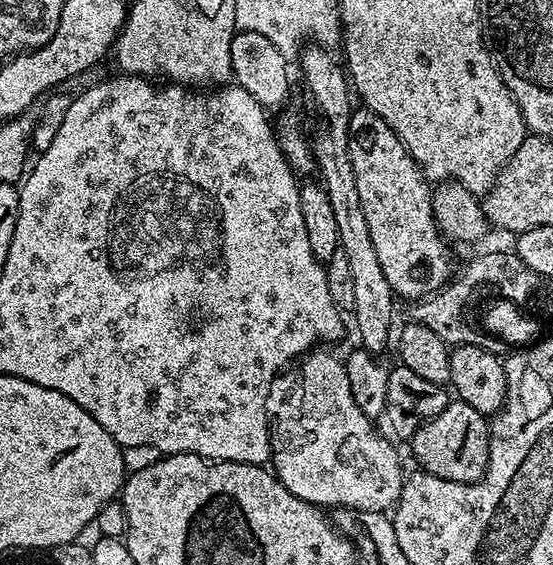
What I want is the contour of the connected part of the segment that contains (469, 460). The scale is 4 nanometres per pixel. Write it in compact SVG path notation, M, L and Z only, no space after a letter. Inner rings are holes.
M450 400L439 416L423 424L423 428L412 436L413 454L421 465L418 467L448 482L481 481L489 466L489 427L486 415L471 408L471 404Z

